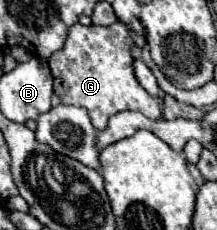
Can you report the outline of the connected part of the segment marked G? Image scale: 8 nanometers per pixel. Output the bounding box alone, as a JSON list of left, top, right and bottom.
[49,21,161,131]

